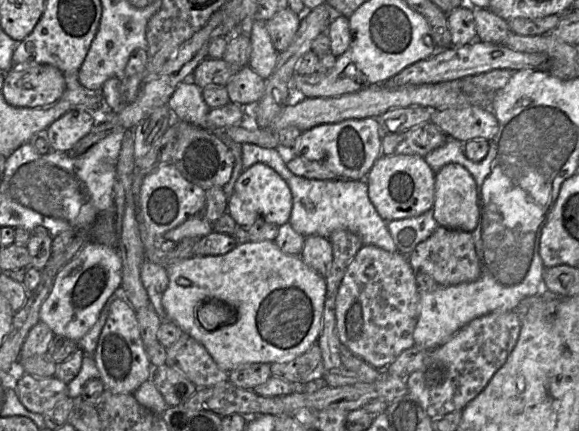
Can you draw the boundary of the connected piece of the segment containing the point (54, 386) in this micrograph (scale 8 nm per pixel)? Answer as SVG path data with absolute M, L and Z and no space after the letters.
M25 373L16 377L16 392L27 410L44 414L68 396L68 386L54 376L38 377Z

